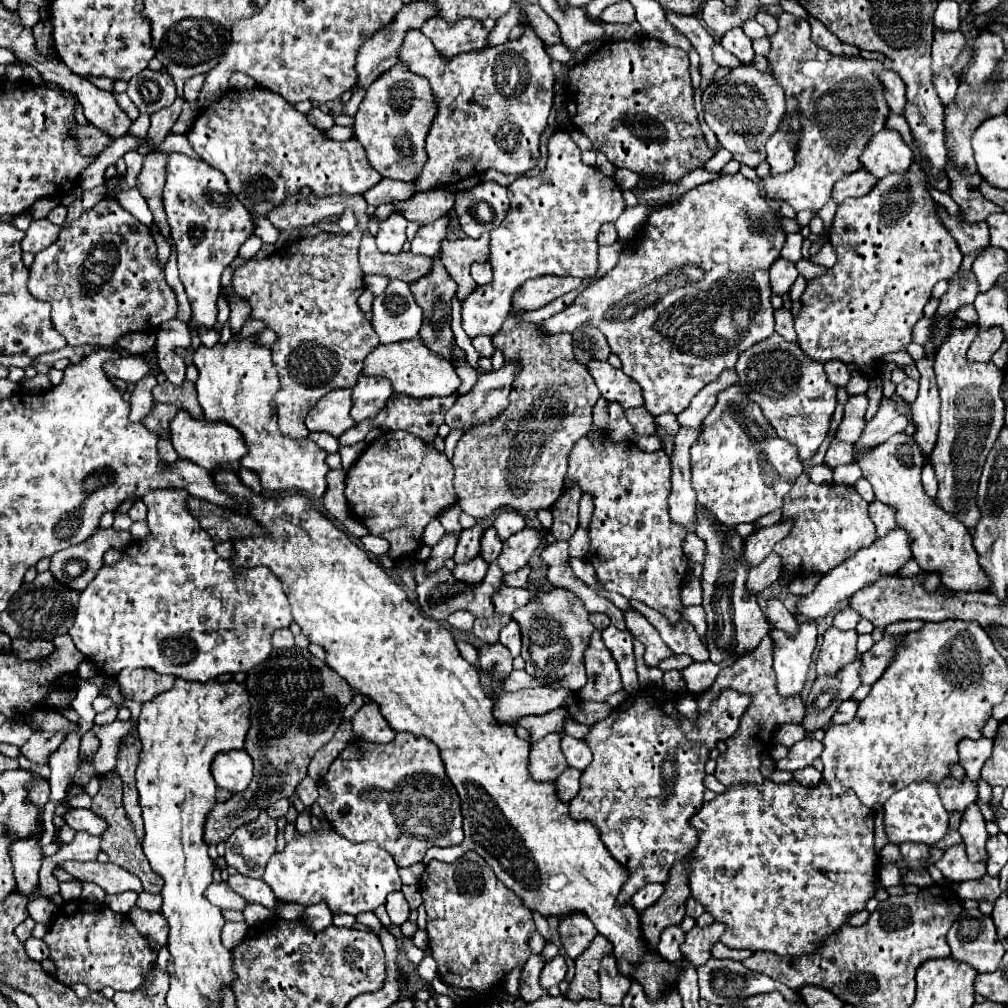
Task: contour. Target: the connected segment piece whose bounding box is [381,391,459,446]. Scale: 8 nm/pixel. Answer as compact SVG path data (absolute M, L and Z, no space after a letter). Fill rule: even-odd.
M393 391L381 430L405 430L417 434L425 444L433 446L437 430L443 424L443 414L447 414L457 396L459 394L455 392L449 398L419 400Z

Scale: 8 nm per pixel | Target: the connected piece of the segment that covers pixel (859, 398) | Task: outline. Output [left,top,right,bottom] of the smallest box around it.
[837,394,869,442]

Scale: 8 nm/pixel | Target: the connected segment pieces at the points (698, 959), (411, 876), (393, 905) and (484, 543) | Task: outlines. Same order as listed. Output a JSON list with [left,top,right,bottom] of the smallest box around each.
[[681,922,725,968],[399,864,425,884],[387,892,409,926],[481,528,503,564]]

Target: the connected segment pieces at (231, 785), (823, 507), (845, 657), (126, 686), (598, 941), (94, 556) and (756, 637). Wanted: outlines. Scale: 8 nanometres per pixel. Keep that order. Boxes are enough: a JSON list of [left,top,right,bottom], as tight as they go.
[[211,750,253,792],[775,474,875,576],[817,626,857,674],[117,668,175,702],[567,936,611,1000],[49,528,134,592],[695,510,771,664]]

